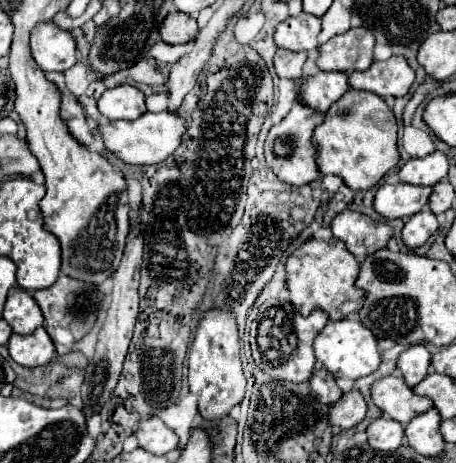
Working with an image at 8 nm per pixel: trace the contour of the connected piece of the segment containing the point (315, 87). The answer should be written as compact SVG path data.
M316 72L300 84L298 96L314 110L328 112L334 100L340 100L348 90L346 72Z

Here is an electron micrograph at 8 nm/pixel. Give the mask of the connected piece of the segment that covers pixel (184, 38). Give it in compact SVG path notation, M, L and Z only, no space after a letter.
M182 12L168 14L160 26L160 36L166 44L186 44L192 42L196 34L198 34L196 20Z

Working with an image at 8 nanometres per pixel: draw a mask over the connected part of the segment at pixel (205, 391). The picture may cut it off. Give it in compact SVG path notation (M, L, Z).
M212 308L200 320L188 356L188 384L190 392L198 398L200 416L210 422L226 418L230 410L244 400L246 376L240 366L240 342L236 320L228 308Z

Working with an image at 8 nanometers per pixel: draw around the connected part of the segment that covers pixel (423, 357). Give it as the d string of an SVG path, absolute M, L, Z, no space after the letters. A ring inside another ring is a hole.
M422 344L410 346L406 352L400 354L398 368L400 368L400 372L402 372L402 376L410 388L420 384L428 376L430 360L432 360L432 356L430 356L428 348Z

